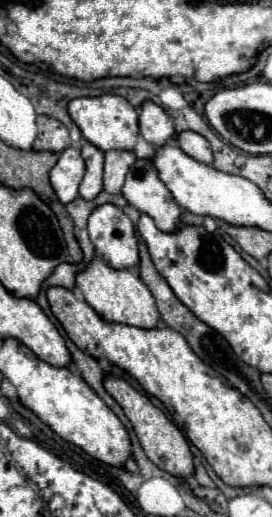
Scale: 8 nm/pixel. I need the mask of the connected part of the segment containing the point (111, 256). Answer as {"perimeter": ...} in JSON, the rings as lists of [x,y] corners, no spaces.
{"perimeter":[[[112,203],[96,207],[88,217],[88,231],[96,251],[110,267],[138,267],[138,241],[134,225],[120,207]]]}

